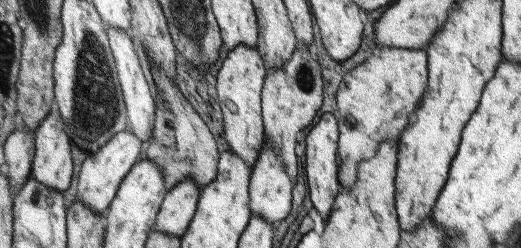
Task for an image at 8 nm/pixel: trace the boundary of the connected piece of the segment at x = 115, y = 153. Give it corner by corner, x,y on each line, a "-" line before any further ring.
123,131
115,135
100,151
90,153
83,163
79,177
77,200
87,203
96,213
107,213
118,197
123,182
130,176
141,156
145,141
133,131

